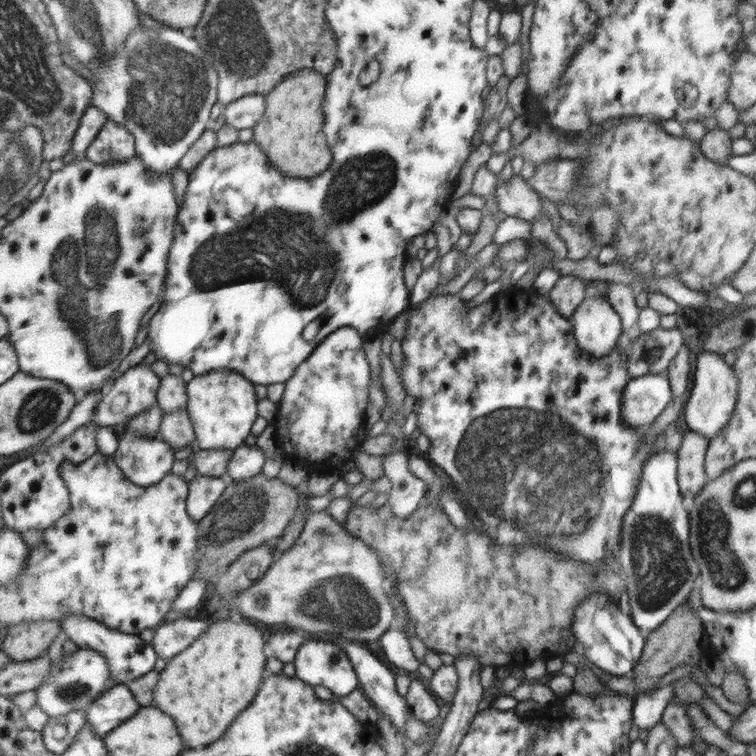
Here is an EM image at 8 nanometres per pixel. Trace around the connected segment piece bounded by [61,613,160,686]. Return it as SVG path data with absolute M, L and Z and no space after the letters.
M71 613L71 615L67 615L67 618L61 620L61 624L62 630L78 648L95 649L110 660L111 680L114 686L129 684L132 680L155 670L155 665L160 659L153 644L141 640L138 635L110 630L105 624L91 617Z

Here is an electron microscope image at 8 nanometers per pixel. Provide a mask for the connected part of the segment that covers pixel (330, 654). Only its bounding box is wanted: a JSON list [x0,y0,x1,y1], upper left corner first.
[294,641,360,696]

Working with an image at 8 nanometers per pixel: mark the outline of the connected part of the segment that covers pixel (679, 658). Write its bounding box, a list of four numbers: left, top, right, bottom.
[628,604,702,700]

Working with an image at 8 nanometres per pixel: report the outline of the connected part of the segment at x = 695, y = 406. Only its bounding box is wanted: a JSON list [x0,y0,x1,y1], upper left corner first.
[683,350,737,442]

